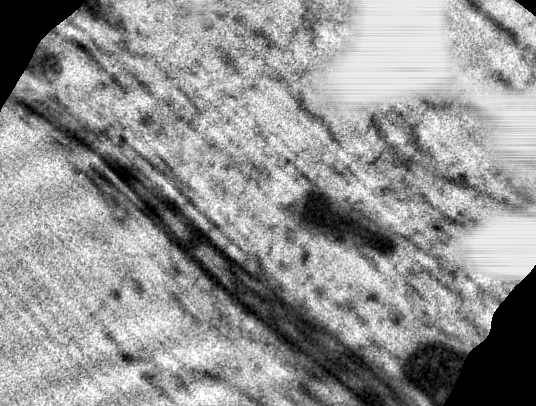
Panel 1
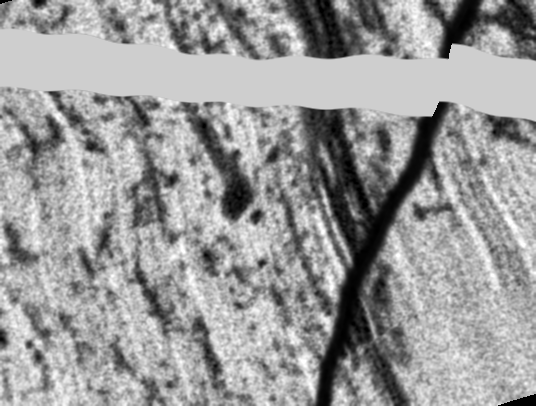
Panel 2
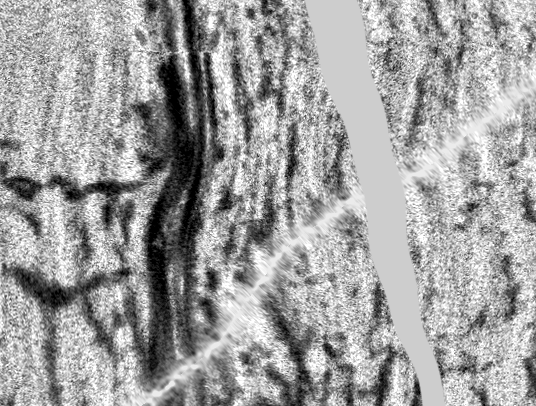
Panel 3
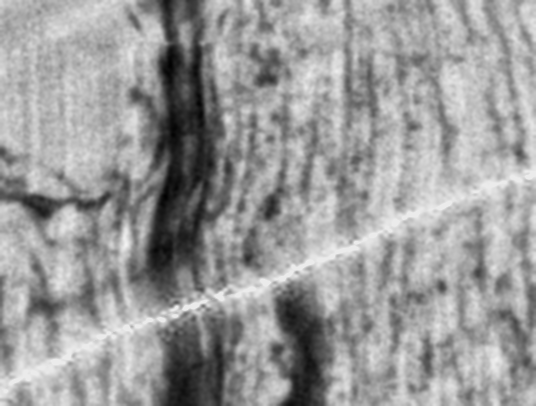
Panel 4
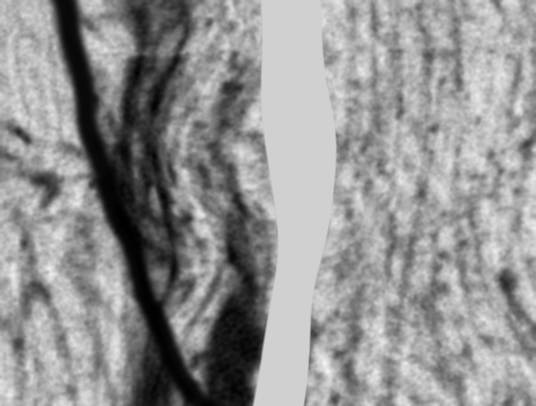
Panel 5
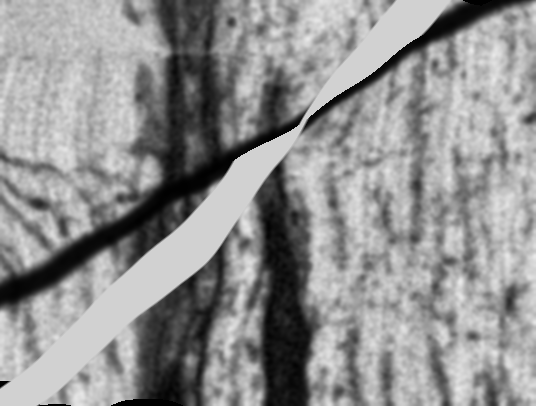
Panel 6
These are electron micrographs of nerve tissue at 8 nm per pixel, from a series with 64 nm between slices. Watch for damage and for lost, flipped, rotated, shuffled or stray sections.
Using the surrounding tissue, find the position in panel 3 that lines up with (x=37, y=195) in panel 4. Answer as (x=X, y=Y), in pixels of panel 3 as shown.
(x=16, y=177)

